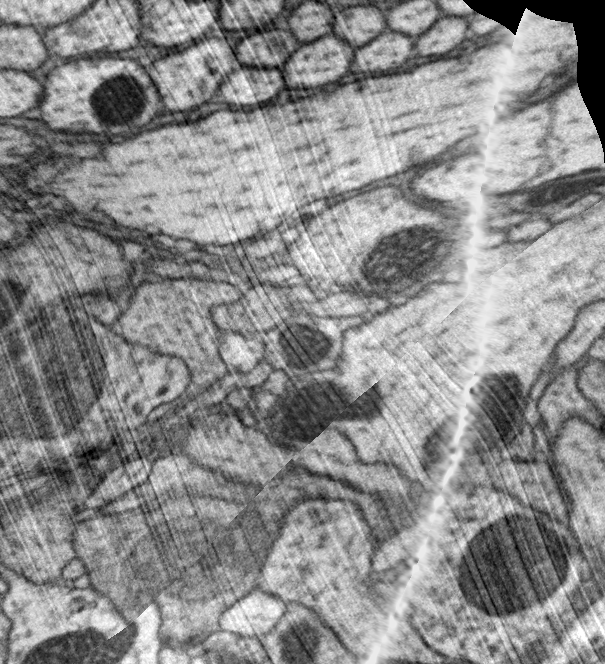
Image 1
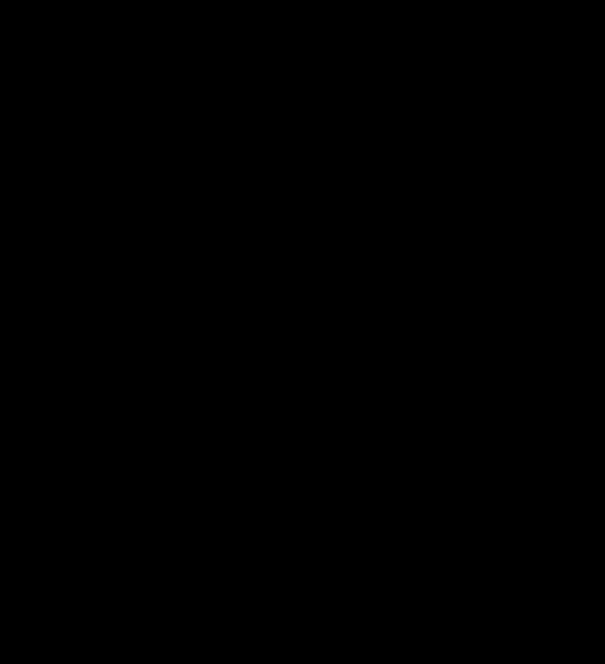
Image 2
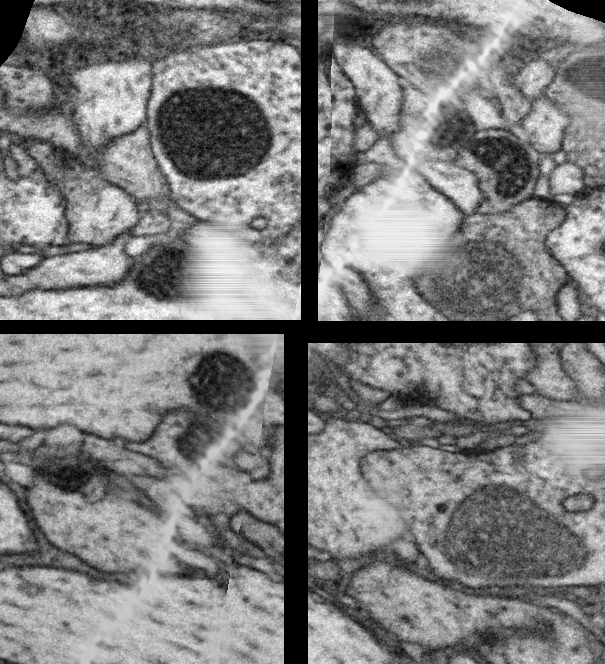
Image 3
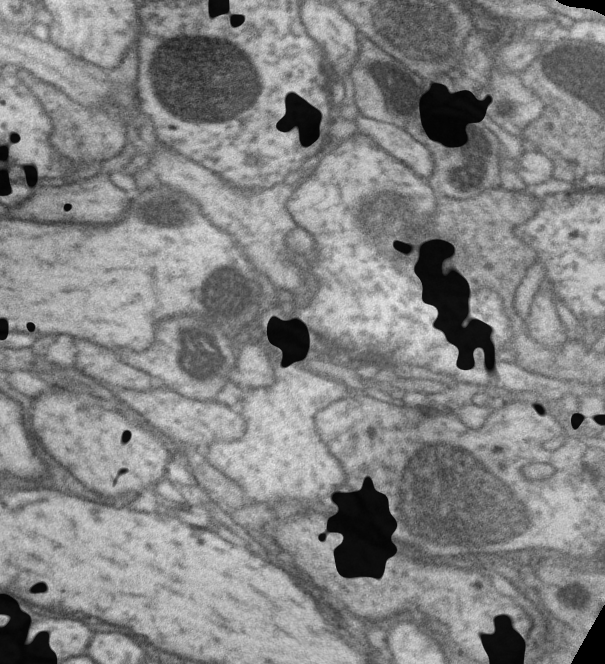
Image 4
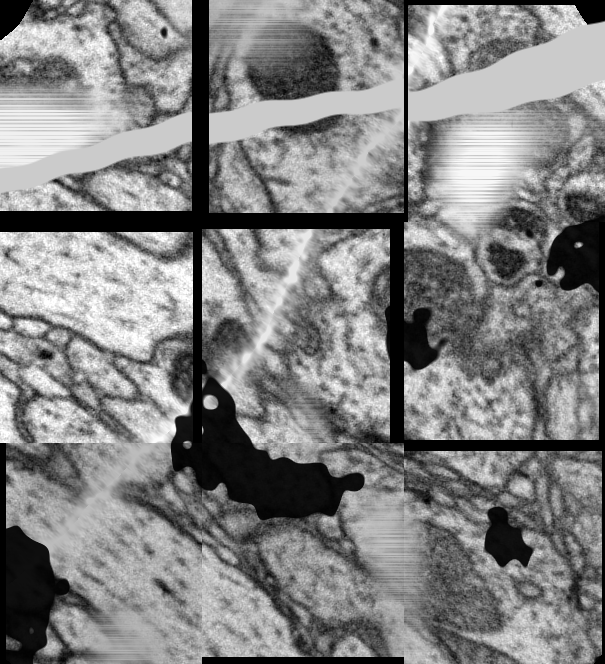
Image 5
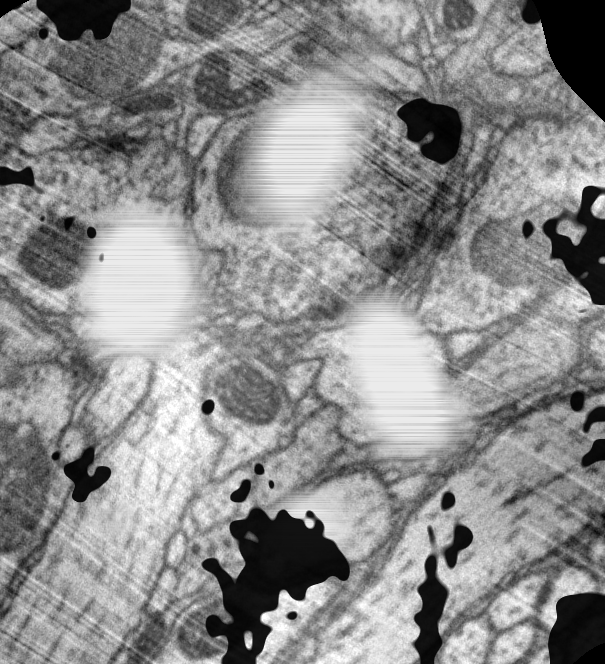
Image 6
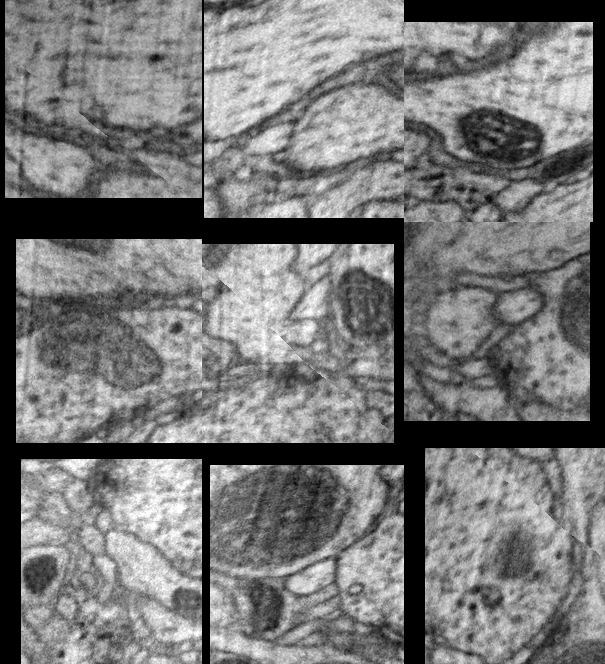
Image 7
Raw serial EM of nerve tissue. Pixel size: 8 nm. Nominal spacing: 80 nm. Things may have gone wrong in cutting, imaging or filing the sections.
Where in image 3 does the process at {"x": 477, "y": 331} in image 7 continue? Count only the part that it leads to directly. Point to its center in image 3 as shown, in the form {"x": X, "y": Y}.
{"x": 103, "y": 265}

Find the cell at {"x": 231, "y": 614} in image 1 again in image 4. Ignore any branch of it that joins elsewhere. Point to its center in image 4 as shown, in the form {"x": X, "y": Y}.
{"x": 401, "y": 146}

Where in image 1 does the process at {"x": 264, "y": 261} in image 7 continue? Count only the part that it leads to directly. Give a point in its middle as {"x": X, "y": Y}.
{"x": 180, "y": 318}

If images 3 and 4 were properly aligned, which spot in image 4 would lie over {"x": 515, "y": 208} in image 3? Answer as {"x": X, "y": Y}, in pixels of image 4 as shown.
{"x": 478, "y": 193}

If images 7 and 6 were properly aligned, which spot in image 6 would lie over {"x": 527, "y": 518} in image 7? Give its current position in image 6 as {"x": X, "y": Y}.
{"x": 69, "y": 283}

